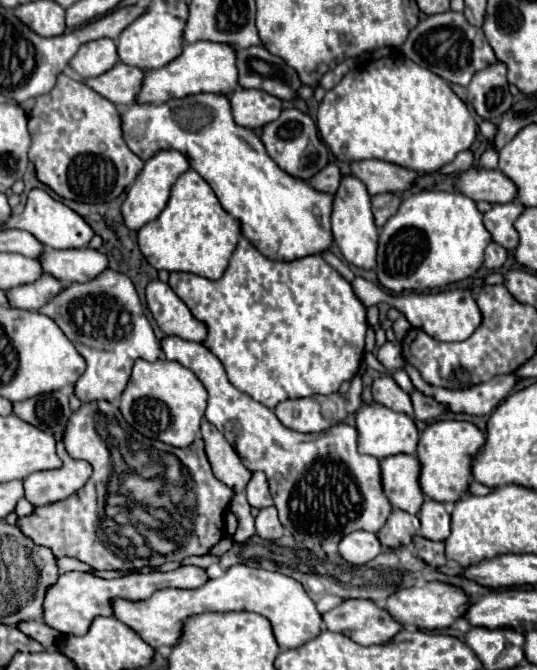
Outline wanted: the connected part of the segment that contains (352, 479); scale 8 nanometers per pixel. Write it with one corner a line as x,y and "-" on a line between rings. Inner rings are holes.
164,336
160,340
162,352
166,354
168,360
180,362
188,370
192,370
204,388
208,390
208,408
206,408
206,420
212,422
232,444
232,448
238,452
242,458
242,464
250,472
264,472
270,484
270,492
274,498
274,506
278,508
280,522
282,526
298,540
304,542
306,546
322,544
326,540
340,540
344,534
354,532
354,530
366,530
366,532
378,532
388,516
390,516
390,500
384,496
384,488
380,484
380,460
374,456
366,456
358,452
358,436
356,428
350,424
336,424
324,432
316,434
300,434
294,432
286,426
280,424
274,412
270,412
264,404
256,402
252,396
246,392
240,392
234,388
224,372
222,362
200,342
190,342
182,340
178,336

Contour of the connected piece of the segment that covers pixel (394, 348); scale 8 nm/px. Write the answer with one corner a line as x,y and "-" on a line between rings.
386,342
382,348
378,348
376,358
384,364
386,370
398,370
404,366
400,342

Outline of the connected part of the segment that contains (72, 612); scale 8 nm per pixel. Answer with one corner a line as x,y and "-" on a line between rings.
184,566
172,572
154,572
154,574
128,574
116,580
96,578
88,572
68,572
60,574
56,584
48,588
44,596
44,622
58,630
60,634
82,636
88,632
92,620
96,616
112,616
112,608
108,604
110,598
128,598
128,600
146,600
160,588
200,588
208,582
208,574
198,566

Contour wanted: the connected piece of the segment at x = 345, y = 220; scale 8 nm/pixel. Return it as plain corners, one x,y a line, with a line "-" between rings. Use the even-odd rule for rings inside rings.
342,176
340,188
334,194
332,204
332,234
334,242
344,254
344,258
358,266
358,268
374,268
376,266
376,244
378,244
378,230
374,226
372,208
370,208
370,194
366,192
366,186
356,176

